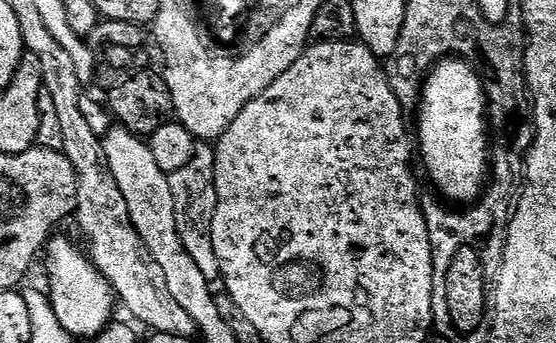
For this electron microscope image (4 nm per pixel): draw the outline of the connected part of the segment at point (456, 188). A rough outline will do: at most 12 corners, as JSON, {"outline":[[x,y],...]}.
{"outline":[[444,57],[418,94],[420,155],[456,203],[484,171],[477,68]]}

